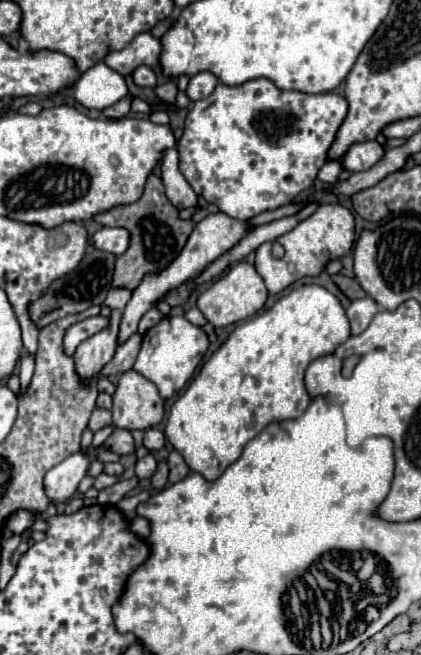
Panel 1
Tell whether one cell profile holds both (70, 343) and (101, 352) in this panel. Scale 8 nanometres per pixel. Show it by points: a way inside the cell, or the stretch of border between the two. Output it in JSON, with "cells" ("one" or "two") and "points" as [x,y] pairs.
{"cells":"two","points":[[73,357],[80,343],[83,343],[88,337],[92,337],[98,331],[104,330],[104,327],[109,325],[109,317]]}

